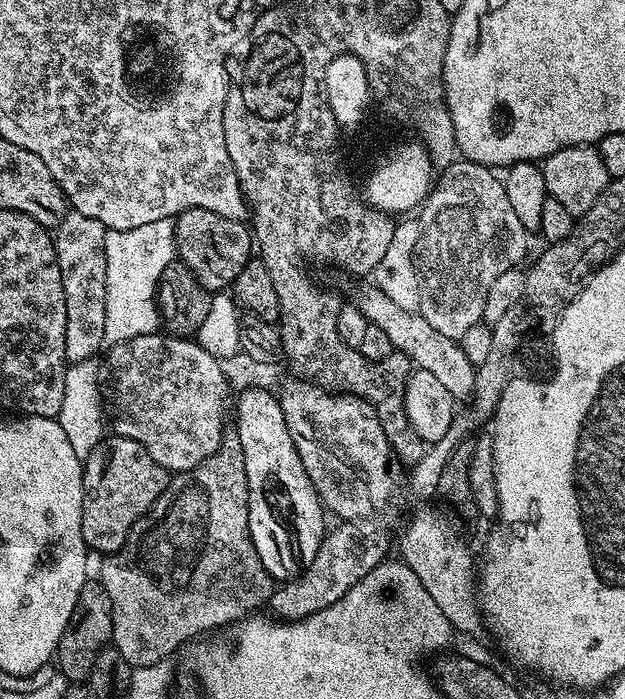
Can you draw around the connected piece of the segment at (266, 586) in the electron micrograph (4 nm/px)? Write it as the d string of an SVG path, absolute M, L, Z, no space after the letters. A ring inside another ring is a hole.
M225 431L223 442L220 443L218 450L214 454L210 454L210 458L206 458L206 462L202 462L198 466L194 466L188 472L175 473L175 475L169 479L166 490L160 495L160 497L158 497L158 499L154 502L154 506L148 511L148 515L145 516L143 520L137 522L134 527L132 527L130 534L126 538L126 542L122 545L122 547L120 547L116 552L107 553L107 555L105 555L101 560L104 561L102 561L100 564L100 573L98 573L98 579L101 586L106 590L106 594L109 595L110 604L113 607L113 630L110 644L111 647L114 647L118 650L118 654L122 654L122 658L126 658L126 662L131 664L133 669L149 668L155 664L165 663L165 661L169 659L167 656L174 655L175 652L178 651L179 648L187 642L187 640L192 640L195 638L195 636L202 635L203 632L212 632L215 630L215 628L224 628L227 626L227 624L234 623L233 625L235 625L237 622L243 621L245 618L259 613L256 611L258 611L259 608L263 606L263 604L265 607L265 605L267 605L272 599L274 581L271 574L266 570L266 566L262 566L262 558L258 558L258 550L254 550L254 542L250 538L250 526L248 525L248 483L246 482L246 454L242 454L242 442L238 438L236 431Z

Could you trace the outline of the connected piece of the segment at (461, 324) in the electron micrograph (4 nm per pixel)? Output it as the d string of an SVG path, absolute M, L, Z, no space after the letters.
M457 158L450 167L443 169L443 171L439 173L432 191L429 192L427 200L424 201L422 207L419 209L418 219L420 221L420 237L416 243L416 273L420 279L419 313L426 318L426 322L430 322L430 326L434 326L434 330L438 330L441 334L446 334L446 338L460 340L462 334L466 334L466 330L470 330L470 326L474 326L483 321L486 294L490 294L490 286L494 281L502 274L506 274L506 270L525 263L523 260L524 255L528 252L530 234L524 229L522 222L518 222L517 216L514 215L514 210L510 206L510 198L506 198L503 179L485 164L476 164L472 160L463 158Z

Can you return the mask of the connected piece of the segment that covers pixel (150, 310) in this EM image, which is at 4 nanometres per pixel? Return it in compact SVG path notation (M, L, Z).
M159 219L142 226L138 231L106 230L106 327L104 338L109 345L121 344L136 337L153 335L160 326L159 303L153 298L159 289L159 280L166 266L175 259L175 221Z

